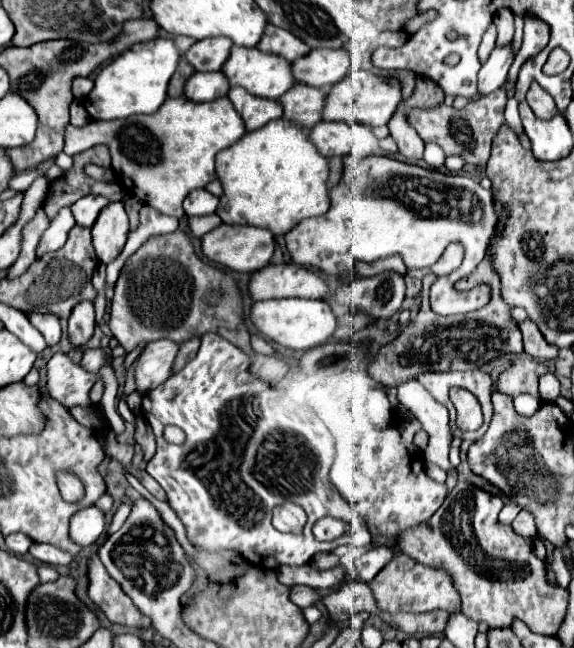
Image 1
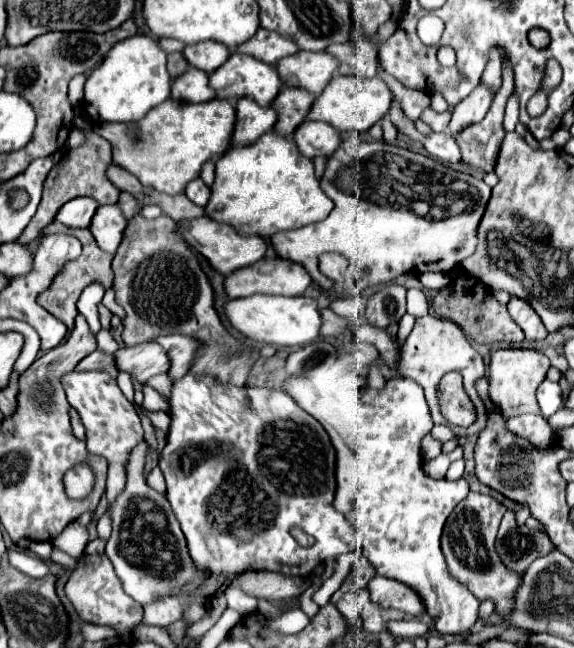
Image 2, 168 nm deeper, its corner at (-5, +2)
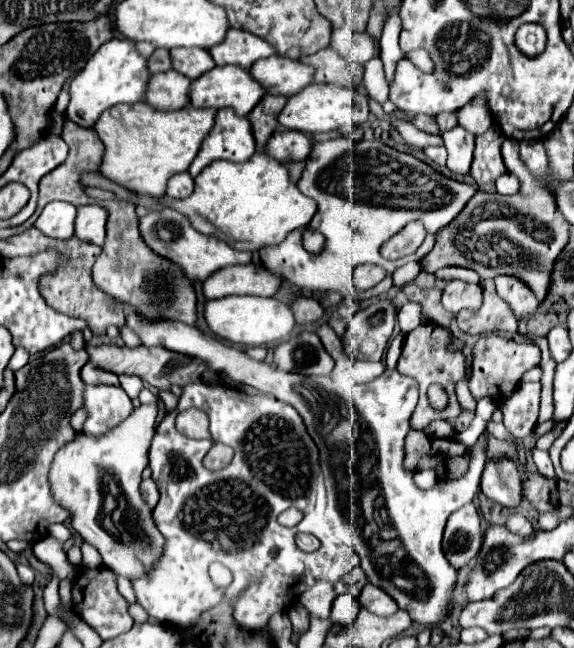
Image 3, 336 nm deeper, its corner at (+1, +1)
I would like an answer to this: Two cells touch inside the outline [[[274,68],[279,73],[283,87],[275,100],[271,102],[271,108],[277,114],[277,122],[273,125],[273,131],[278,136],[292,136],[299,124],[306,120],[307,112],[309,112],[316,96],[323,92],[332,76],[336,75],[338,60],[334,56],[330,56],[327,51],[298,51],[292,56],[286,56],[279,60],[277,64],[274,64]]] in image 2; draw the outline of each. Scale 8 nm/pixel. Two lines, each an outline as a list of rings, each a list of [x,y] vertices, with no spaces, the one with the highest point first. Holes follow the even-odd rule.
[[[298,51],[274,64],[284,87],[301,88],[314,96],[336,75],[338,60],[327,51]]]
[[[282,87],[278,96],[271,102],[271,108],[277,114],[273,131],[278,136],[292,136],[299,124],[306,120],[307,112],[316,96],[301,88]]]

